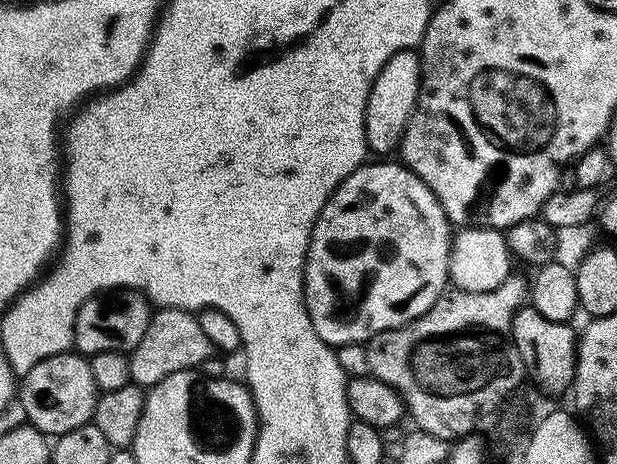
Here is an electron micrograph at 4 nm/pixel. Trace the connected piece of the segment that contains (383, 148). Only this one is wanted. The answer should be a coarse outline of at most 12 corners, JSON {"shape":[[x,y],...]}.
{"shape":[[420,56],[378,72],[366,104],[369,151],[397,149],[420,95]]}

